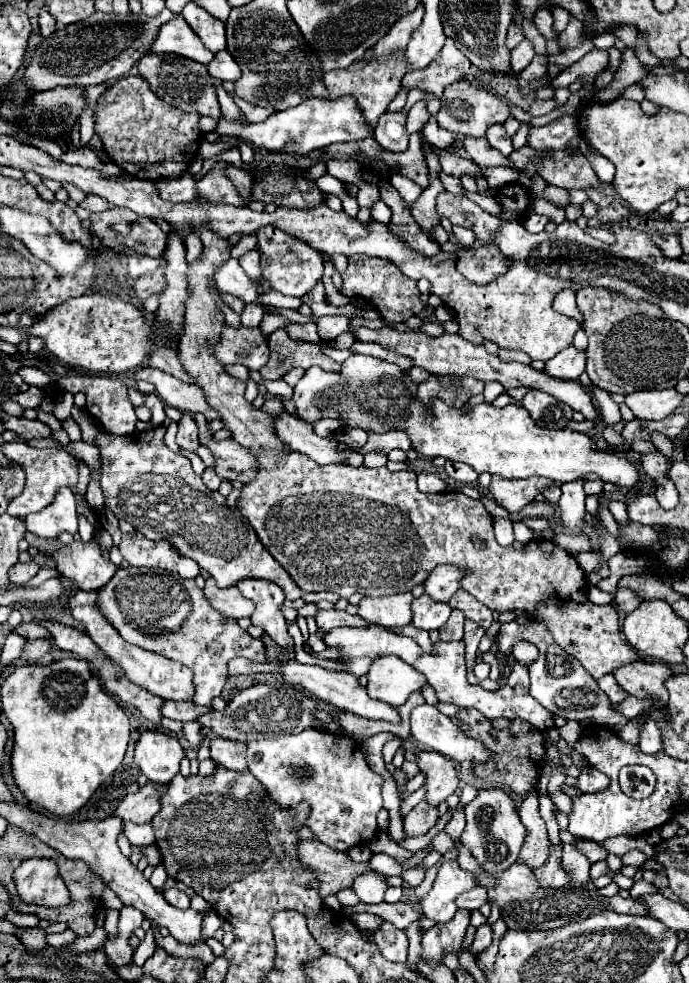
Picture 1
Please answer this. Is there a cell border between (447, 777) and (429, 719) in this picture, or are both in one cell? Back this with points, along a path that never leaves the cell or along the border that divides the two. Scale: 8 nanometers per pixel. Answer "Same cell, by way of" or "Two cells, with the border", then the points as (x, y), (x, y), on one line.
Two cells, with the border (414, 741), (422, 749), (438, 752), (445, 756), (445, 758), (450, 758), (450, 761), (459, 766)

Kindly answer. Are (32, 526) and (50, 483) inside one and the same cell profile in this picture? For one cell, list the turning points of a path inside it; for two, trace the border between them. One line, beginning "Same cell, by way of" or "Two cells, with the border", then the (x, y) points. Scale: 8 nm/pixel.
Two cells, with the border (26, 517), (29, 514), (40, 512), (49, 504), (52, 504), (57, 492), (62, 487), (70, 488), (73, 491), (78, 517)

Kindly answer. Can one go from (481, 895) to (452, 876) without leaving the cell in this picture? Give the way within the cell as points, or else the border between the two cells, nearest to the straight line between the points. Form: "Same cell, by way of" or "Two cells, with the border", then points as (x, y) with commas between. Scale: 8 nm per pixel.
Two cells, with the border (458, 909), (456, 899), (459, 897), (459, 894), (464, 894), (478, 885)

